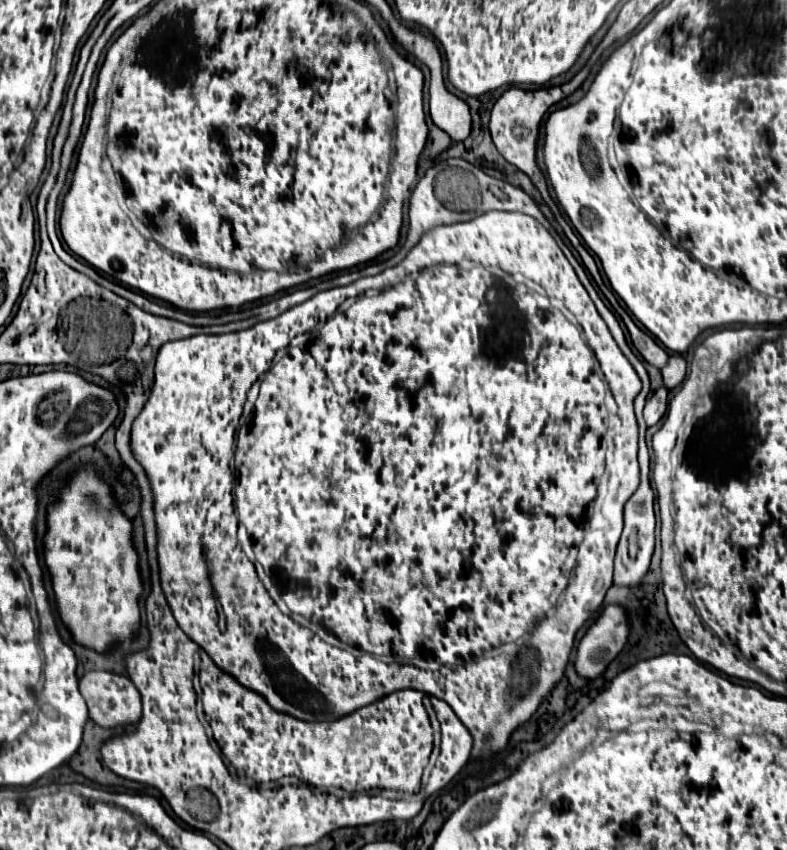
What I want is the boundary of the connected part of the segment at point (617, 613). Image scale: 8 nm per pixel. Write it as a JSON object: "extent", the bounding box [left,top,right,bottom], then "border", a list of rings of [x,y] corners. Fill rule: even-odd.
{"extent":[575,605,629,679],"border":[[[607,605],[577,647],[575,671],[585,679],[599,677],[621,653],[629,633],[627,615],[619,605]]]}

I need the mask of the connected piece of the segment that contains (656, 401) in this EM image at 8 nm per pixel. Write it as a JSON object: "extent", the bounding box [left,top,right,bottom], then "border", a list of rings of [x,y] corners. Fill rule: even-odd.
{"extent":[643,389,667,427],"border":[[[657,389],[655,395],[651,395],[651,399],[647,399],[647,405],[643,409],[643,415],[645,415],[645,421],[647,421],[647,427],[653,427],[657,425],[657,421],[665,415],[667,411],[667,389]]]}

